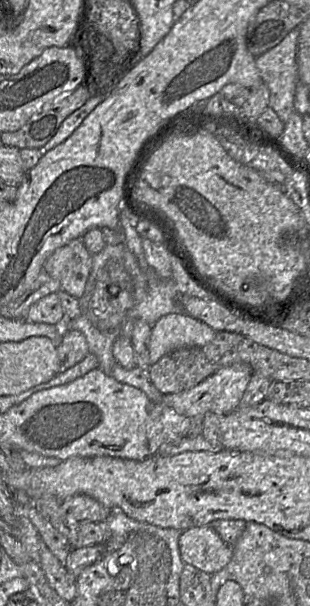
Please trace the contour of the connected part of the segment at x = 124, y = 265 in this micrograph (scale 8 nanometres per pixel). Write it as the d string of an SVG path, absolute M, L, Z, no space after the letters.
M124 243L106 244L103 250L92 255L91 271L84 293L78 300L80 315L71 320L64 315L56 325L61 326L64 332L68 329L81 332L87 341L89 353L97 357L99 369L106 374L116 365L112 354L113 343L120 336L130 337L134 321L142 320L152 326L167 314L184 314L173 280L160 279L149 266L144 273Z

